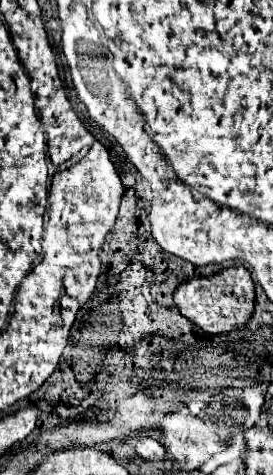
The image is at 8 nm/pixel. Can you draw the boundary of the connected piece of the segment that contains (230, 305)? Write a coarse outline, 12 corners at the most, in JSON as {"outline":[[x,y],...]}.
{"outline":[[244,266],[194,276],[172,296],[208,334],[244,326],[254,282]]}

